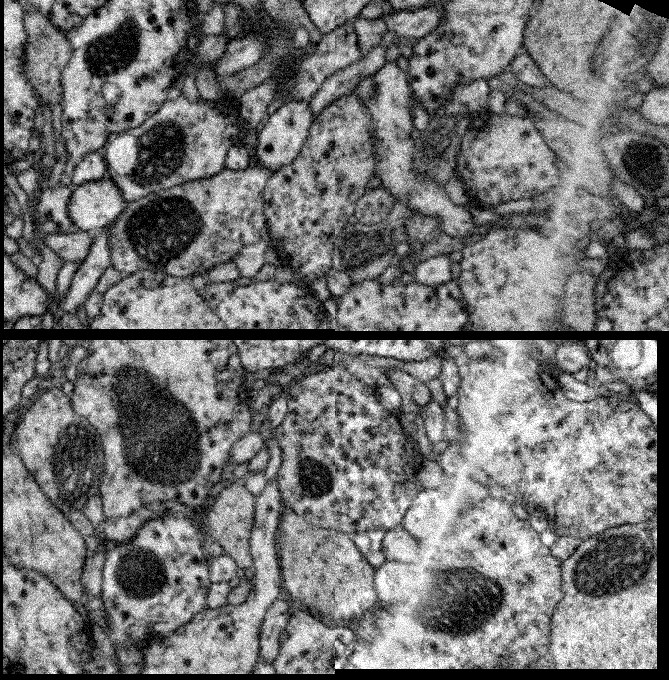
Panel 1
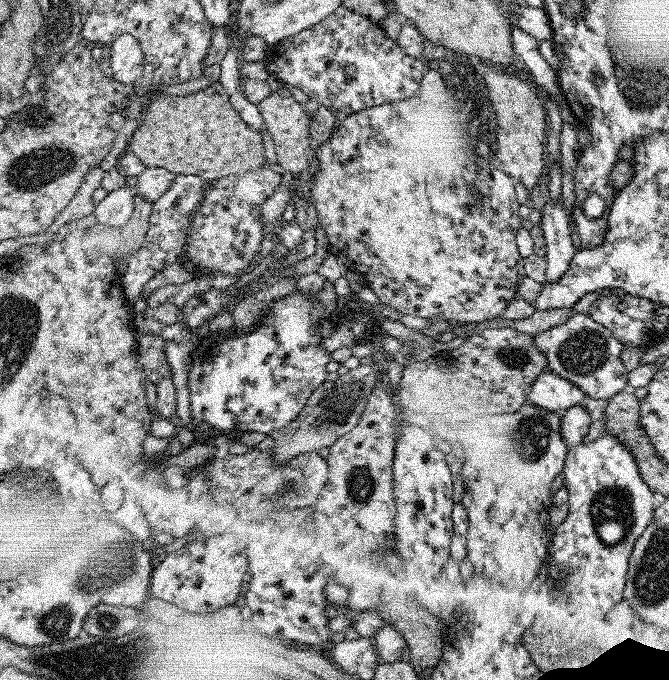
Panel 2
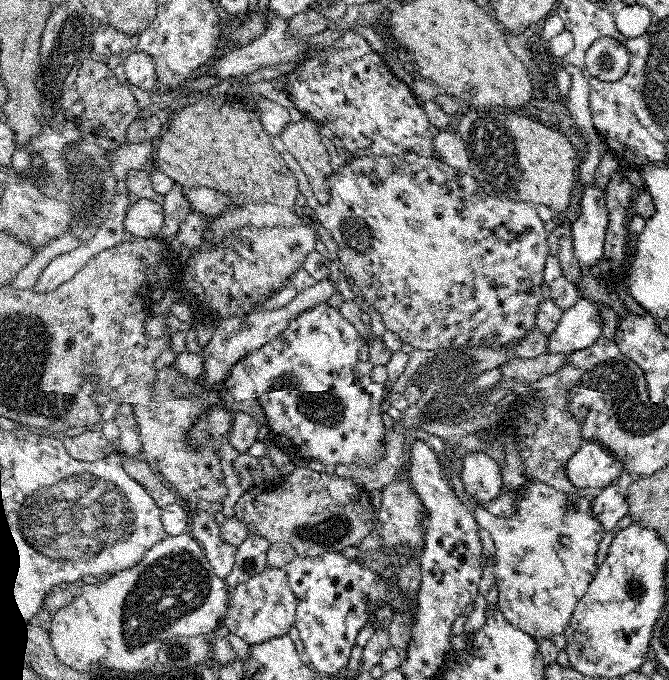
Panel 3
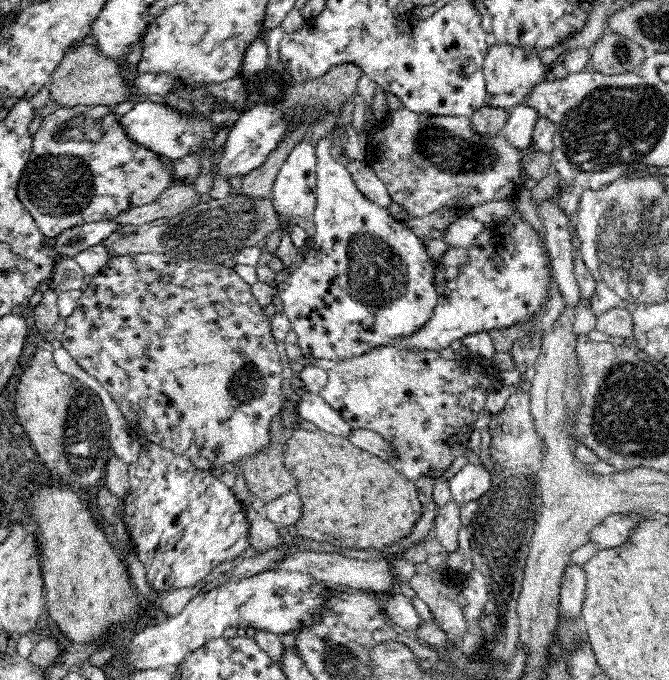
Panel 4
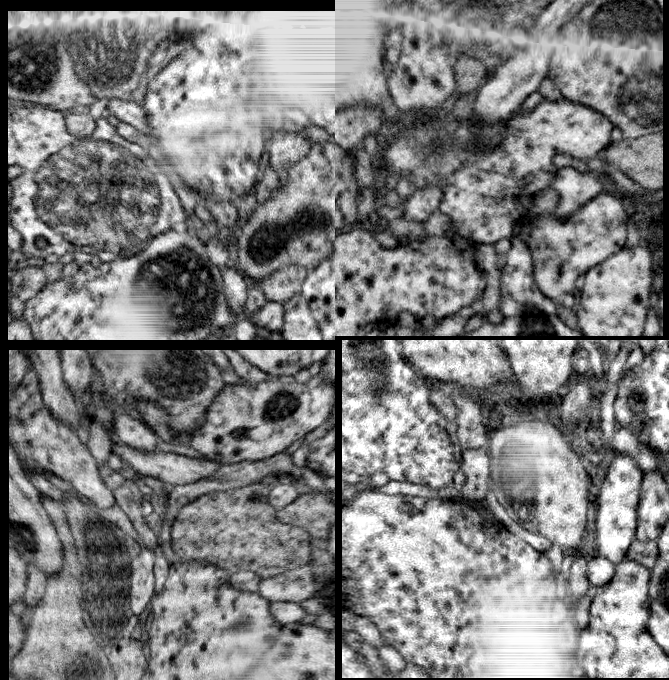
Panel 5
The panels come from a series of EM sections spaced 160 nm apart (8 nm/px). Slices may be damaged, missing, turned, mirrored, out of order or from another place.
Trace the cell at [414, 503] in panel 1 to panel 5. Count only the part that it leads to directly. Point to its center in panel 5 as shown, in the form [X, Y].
[143, 571]

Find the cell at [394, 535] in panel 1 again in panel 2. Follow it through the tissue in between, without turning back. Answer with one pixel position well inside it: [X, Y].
[155, 183]

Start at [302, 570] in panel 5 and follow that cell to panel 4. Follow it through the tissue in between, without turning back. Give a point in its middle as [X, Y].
[313, 409]

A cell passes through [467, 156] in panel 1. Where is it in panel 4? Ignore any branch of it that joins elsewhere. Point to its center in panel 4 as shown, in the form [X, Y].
[509, 73]

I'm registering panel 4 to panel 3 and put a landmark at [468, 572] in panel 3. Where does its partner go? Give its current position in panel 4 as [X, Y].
[297, 47]

